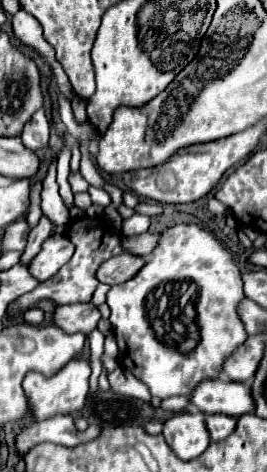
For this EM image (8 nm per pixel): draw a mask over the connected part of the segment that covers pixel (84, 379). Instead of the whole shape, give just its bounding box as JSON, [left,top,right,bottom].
[24,359,91,421]

